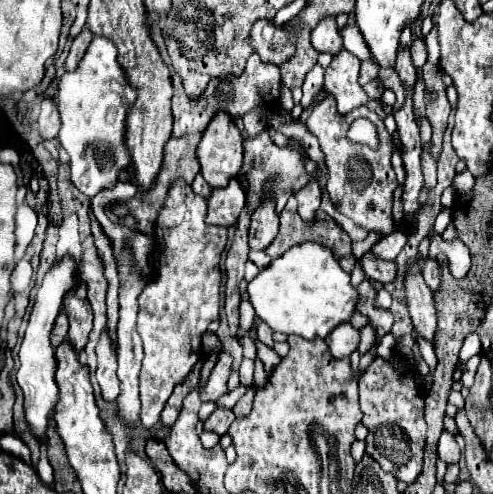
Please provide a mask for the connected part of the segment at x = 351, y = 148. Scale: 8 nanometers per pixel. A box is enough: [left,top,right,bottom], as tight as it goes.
[308,96,398,236]

